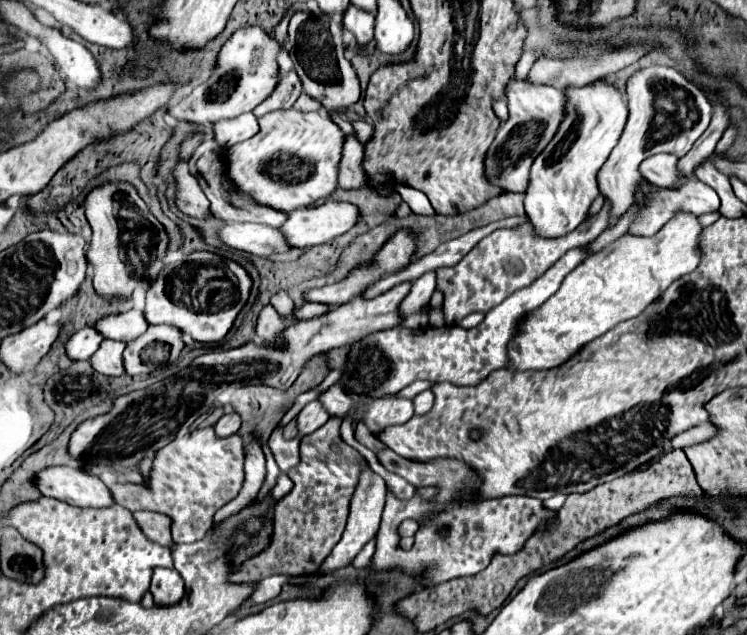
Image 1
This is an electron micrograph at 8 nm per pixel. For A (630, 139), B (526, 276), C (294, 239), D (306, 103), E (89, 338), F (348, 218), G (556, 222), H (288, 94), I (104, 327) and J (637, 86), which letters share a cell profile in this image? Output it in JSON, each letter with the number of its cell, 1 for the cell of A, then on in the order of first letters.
{"A":1,"B":2,"C":3,"D":4,"E":5,"F":3,"G":6,"H":7,"I":8,"J":1}

